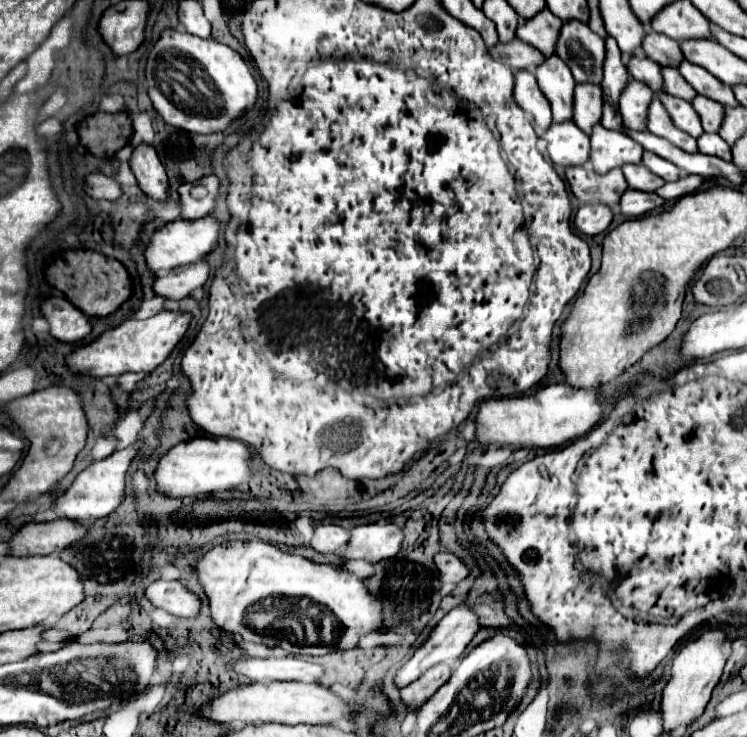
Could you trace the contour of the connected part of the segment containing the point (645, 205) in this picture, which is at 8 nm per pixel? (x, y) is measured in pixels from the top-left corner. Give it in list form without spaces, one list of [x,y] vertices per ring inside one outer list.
[[[627,190],[621,196],[619,208],[621,208],[621,214],[625,214],[627,218],[637,218],[637,216],[645,216],[653,210],[659,210],[663,204],[665,204],[665,200],[661,196],[657,196],[655,192]]]

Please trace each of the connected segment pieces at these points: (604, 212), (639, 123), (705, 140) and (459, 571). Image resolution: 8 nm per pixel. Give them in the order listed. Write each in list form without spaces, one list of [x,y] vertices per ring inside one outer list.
[[[587,204],[587,206],[579,208],[579,212],[575,216],[575,226],[587,236],[597,236],[609,228],[611,220],[613,220],[613,214],[607,206]]]
[[[631,78],[621,94],[621,104],[619,104],[623,124],[633,130],[645,130],[645,114],[649,110],[651,100],[653,92],[649,90],[649,86]]]
[[[703,134],[699,140],[697,140],[697,146],[699,146],[699,152],[701,154],[709,154],[709,156],[717,156],[717,158],[723,158],[723,160],[731,160],[731,148],[729,144],[719,136],[719,134]]]
[[[437,552],[435,554],[435,568],[439,572],[441,584],[457,584],[469,574],[467,566],[457,556],[453,556],[449,552]]]

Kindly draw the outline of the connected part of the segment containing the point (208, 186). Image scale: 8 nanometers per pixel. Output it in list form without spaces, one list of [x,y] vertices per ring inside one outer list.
[[[205,176],[199,178],[195,184],[181,184],[177,188],[179,194],[179,206],[181,214],[179,218],[183,220],[197,220],[207,216],[207,212],[213,210],[213,198],[217,194],[219,180],[215,176]]]

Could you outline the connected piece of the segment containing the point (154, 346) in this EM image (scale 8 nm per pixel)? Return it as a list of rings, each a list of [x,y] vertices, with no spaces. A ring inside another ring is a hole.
[[[159,312],[147,320],[125,320],[123,324],[103,332],[99,338],[85,346],[77,346],[67,358],[71,372],[87,374],[93,378],[121,376],[125,372],[153,372],[167,360],[171,350],[187,332],[191,314],[183,312]]]

